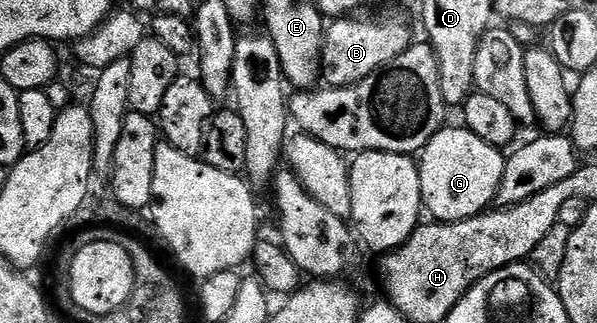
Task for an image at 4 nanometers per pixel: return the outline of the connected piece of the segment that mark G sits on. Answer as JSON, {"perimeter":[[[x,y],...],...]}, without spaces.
{"perimeter":[[[443,128],[420,152],[418,171],[422,204],[434,222],[459,222],[489,211],[495,205],[506,168],[507,155],[499,147],[480,140],[468,128]]]}

